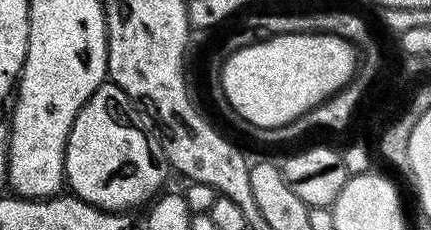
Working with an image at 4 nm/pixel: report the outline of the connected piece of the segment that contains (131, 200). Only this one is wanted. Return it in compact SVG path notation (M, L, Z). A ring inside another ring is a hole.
M105 82L87 99L87 104L77 114L67 135L63 167L66 187L85 202L103 208L106 212L126 213L127 208L135 208L143 203L146 205L160 191L158 188L162 186L167 172L169 173L167 158L161 151L160 137L151 133L151 128L143 121L139 108L140 105L130 100L125 90L113 83Z

